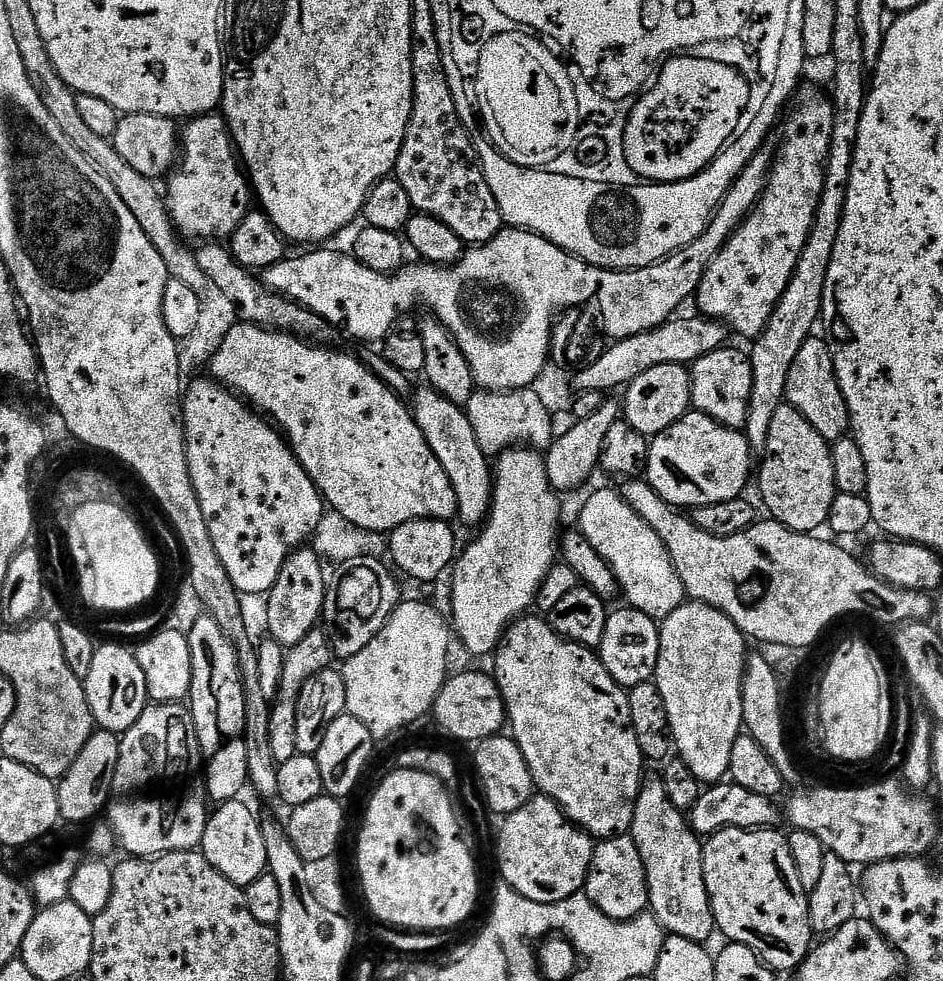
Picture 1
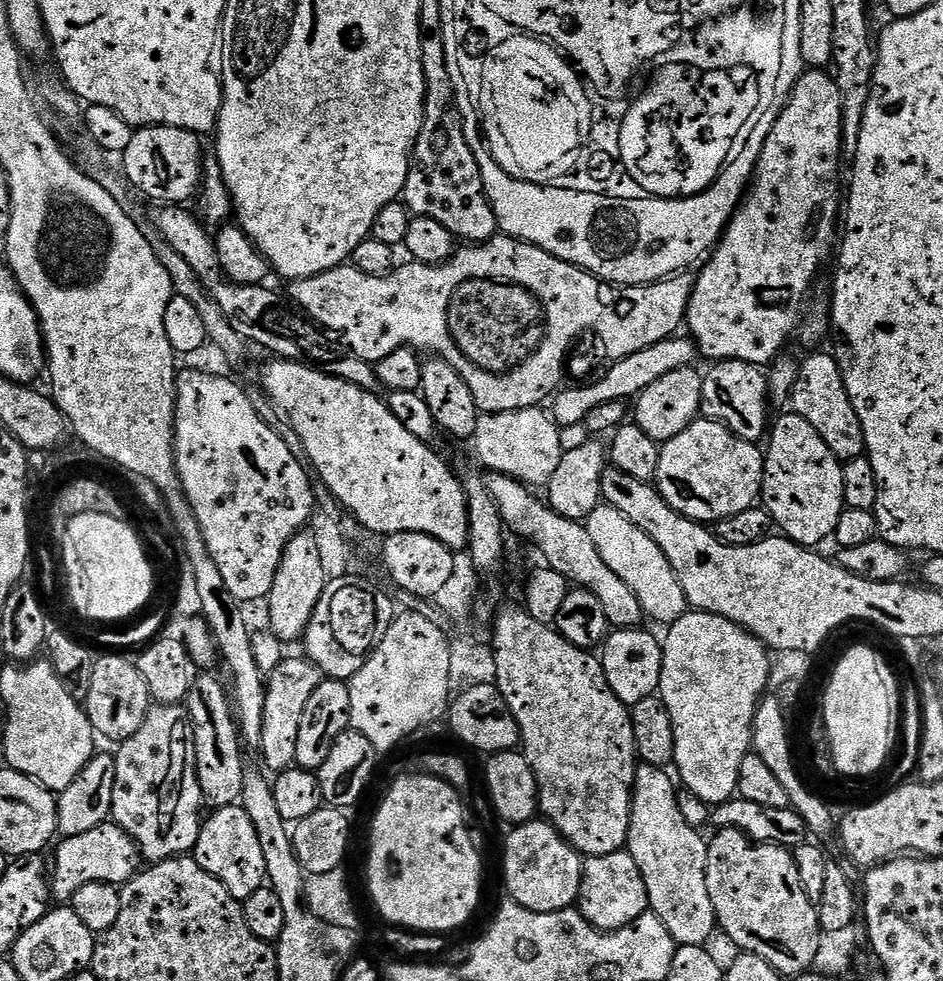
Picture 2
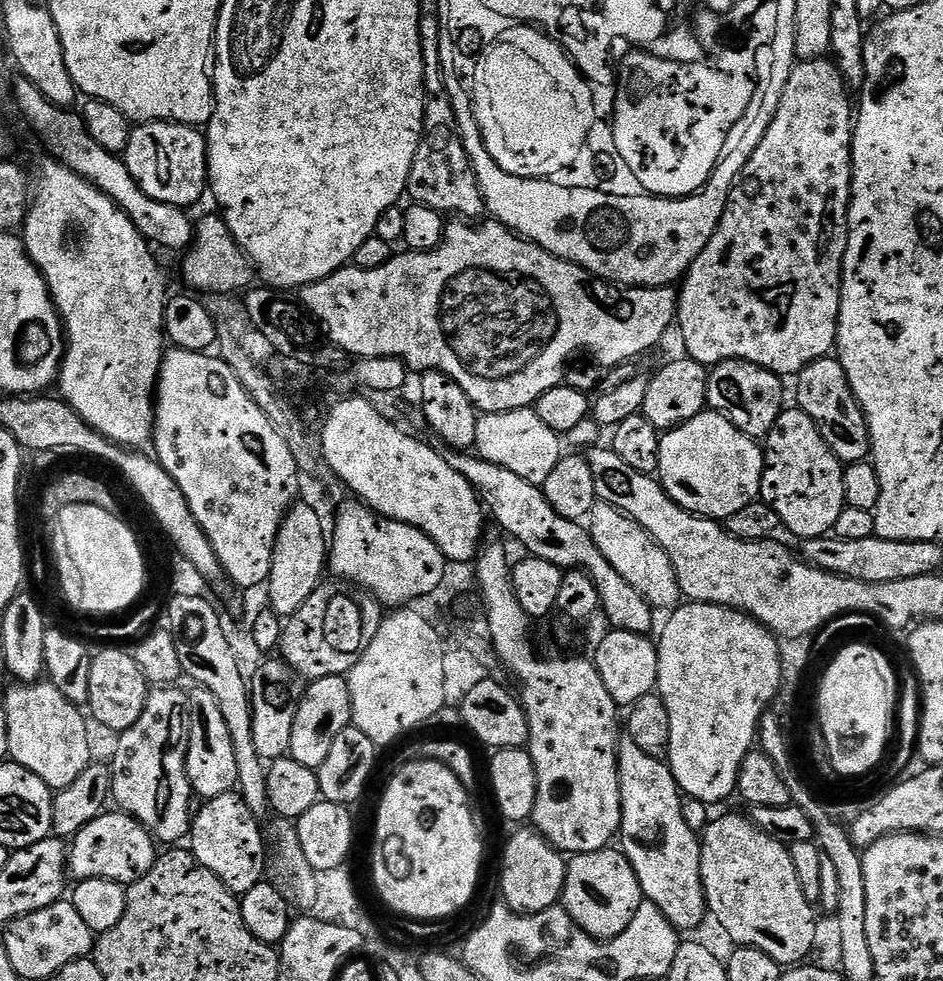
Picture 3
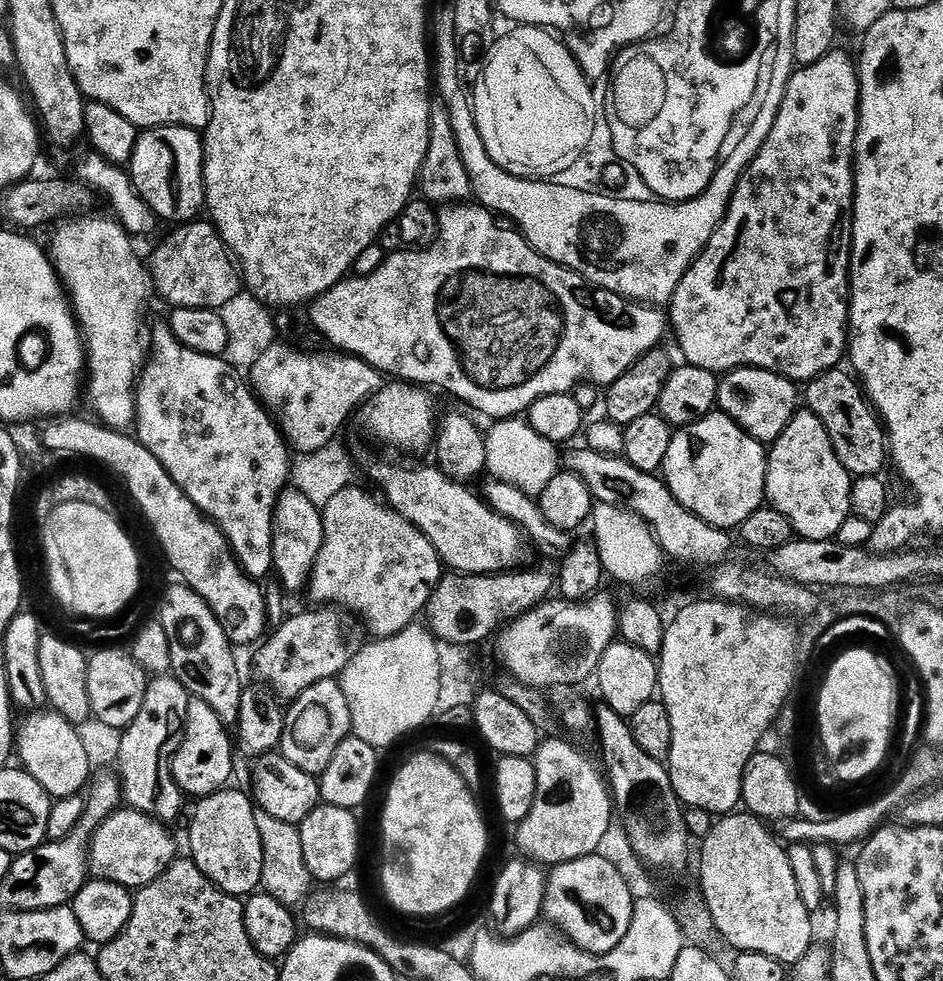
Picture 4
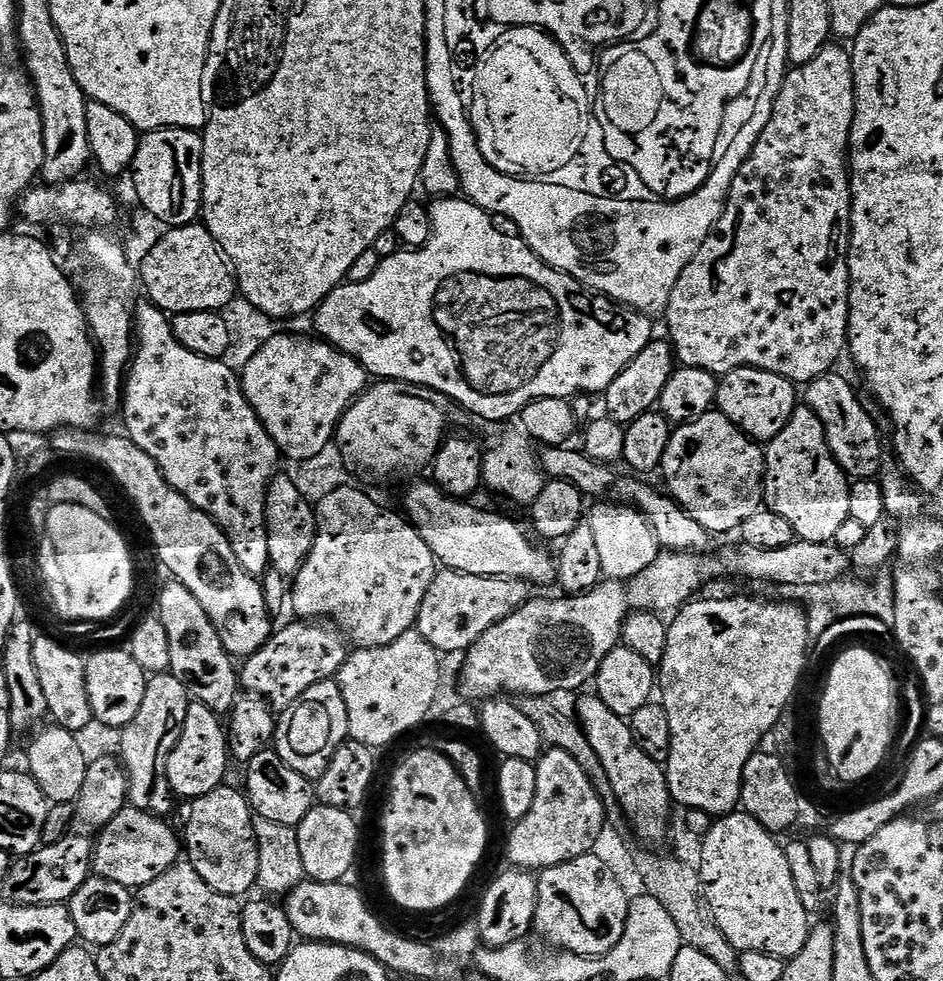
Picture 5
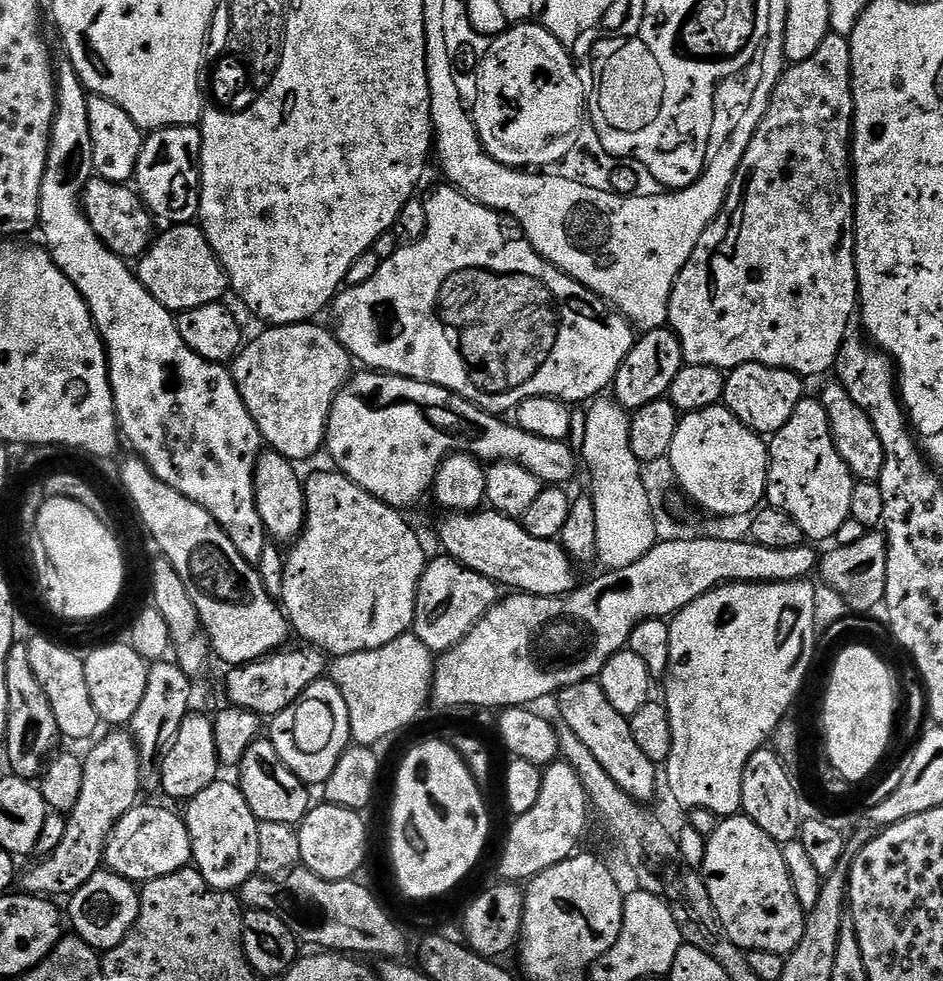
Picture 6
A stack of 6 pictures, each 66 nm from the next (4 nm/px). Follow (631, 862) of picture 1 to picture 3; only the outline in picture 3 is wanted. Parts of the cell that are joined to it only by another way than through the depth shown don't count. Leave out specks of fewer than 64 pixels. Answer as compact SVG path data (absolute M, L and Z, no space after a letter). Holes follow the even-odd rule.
M609 846L597 852L581 852L567 861L568 877L564 883L562 907L569 921L576 924L581 933L593 940L613 940L638 914L638 906L644 900L638 878L630 866L627 856Z

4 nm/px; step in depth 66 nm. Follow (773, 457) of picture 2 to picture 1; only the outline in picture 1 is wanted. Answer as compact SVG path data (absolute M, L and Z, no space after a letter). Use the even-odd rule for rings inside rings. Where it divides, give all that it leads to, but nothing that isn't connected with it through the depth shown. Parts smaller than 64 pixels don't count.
M785 402L770 421L768 440L762 445L762 452L764 452L764 461L761 464L759 461L758 476L760 472L760 496L768 507L767 515L795 532L812 534L820 530L816 528L823 529L827 525L832 504L838 495L836 461L829 441L825 440L822 434L818 434L818 430L814 430L814 426L797 408Z

